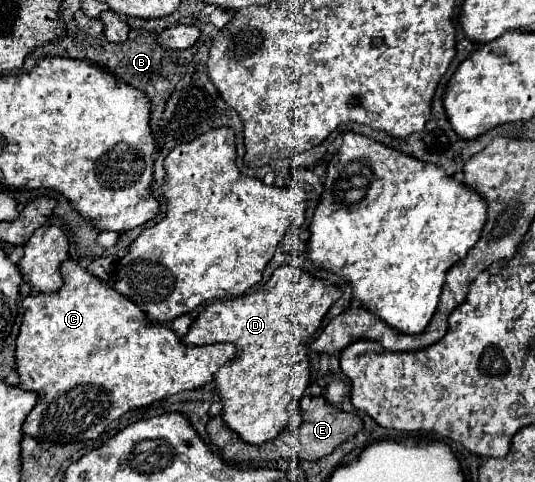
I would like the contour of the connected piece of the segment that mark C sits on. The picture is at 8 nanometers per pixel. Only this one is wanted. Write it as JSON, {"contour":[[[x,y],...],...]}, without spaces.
{"contour":[[[76,259],[62,263],[62,277],[64,285],[58,291],[24,299],[24,321],[16,341],[20,387],[38,393],[38,403],[24,423],[24,433],[38,441],[74,443],[96,439],[114,419],[130,409],[206,385],[222,365],[236,357],[234,343],[188,347],[166,323],[148,323],[148,317],[138,305],[122,297],[110,283],[88,273]]]}

